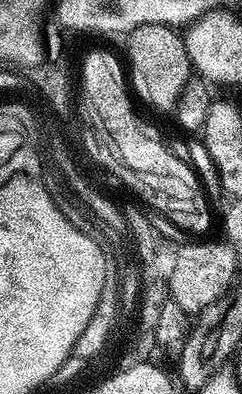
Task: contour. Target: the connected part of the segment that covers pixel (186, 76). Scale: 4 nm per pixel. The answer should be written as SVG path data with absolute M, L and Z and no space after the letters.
M143 24L127 33L126 40L126 68L130 73L131 91L139 99L141 96L146 103L153 104L158 111L171 113L179 103L182 90L187 87L194 72L183 35L167 24Z

